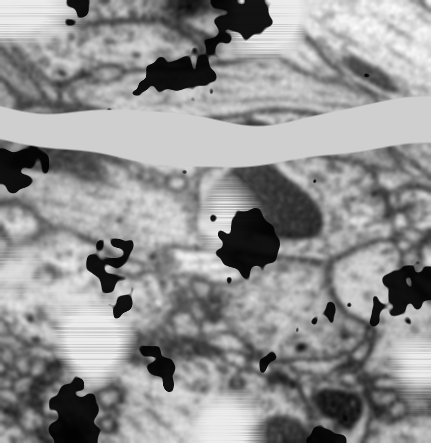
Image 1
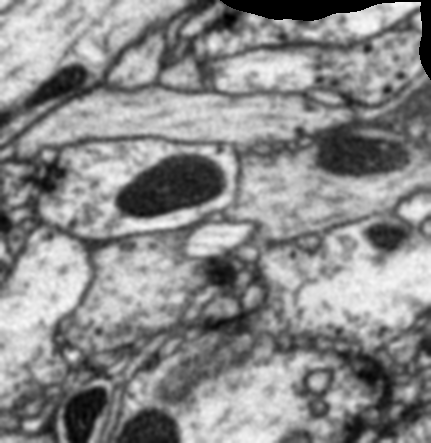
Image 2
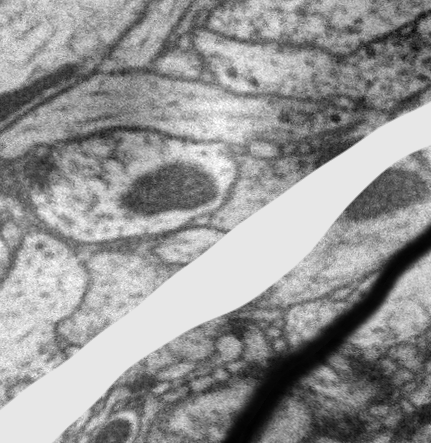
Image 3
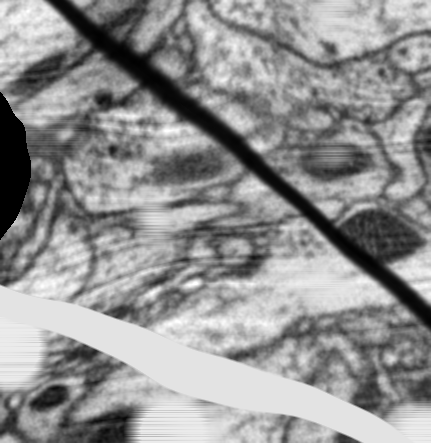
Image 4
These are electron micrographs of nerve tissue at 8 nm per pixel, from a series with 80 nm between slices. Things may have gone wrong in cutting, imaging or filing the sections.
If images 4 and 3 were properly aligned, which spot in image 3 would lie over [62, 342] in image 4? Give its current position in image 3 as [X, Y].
[80, 335]

